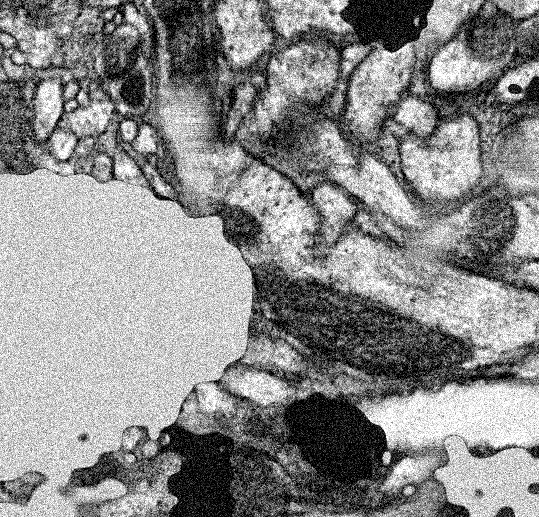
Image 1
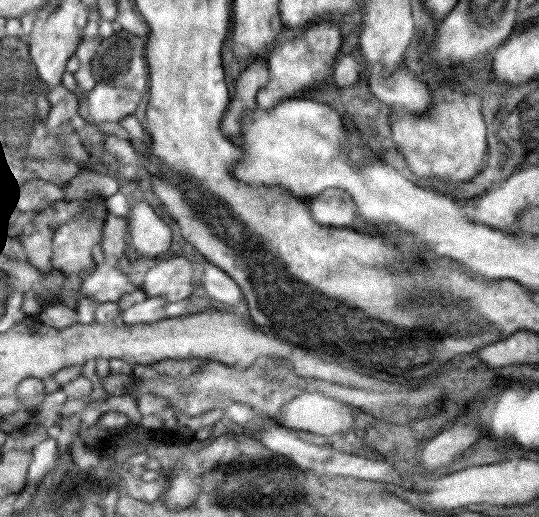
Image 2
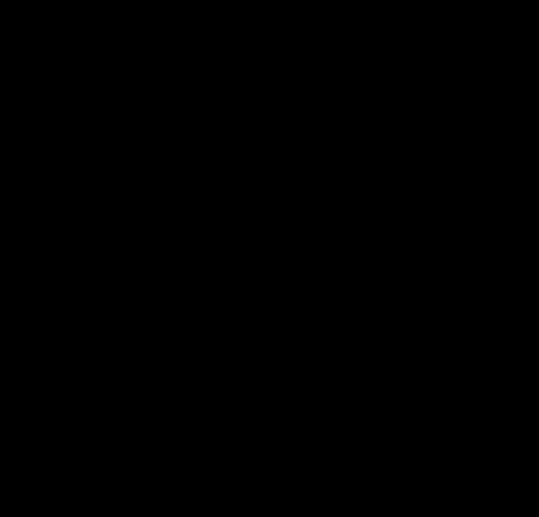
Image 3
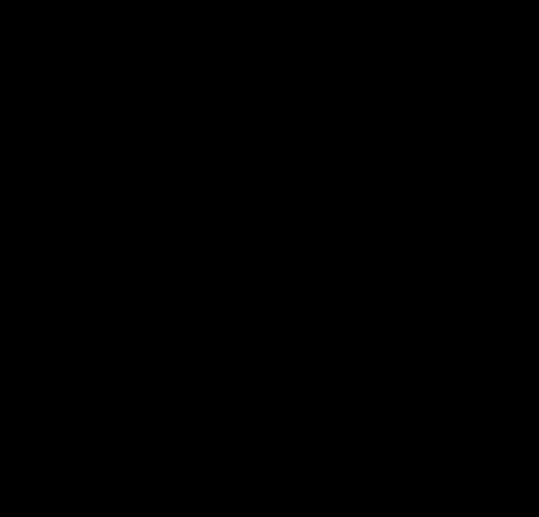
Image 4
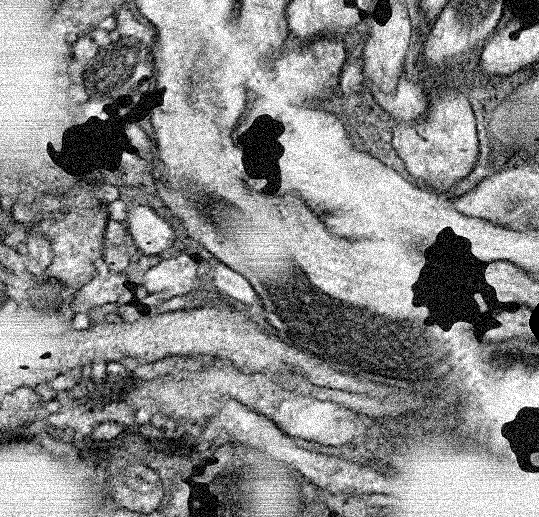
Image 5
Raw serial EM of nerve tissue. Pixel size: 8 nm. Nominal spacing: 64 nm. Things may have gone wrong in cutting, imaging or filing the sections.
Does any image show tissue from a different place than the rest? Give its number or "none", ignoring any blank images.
none

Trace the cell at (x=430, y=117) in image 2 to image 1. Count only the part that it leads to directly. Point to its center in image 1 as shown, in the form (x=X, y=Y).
(x=436, y=171)

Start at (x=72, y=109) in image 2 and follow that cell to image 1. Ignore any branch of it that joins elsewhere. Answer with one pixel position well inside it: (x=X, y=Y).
(x=62, y=143)

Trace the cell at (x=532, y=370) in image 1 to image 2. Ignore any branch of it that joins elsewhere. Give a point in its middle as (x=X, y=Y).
(x=523, y=346)

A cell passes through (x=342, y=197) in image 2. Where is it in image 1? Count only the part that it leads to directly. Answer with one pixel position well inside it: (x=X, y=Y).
(x=336, y=211)

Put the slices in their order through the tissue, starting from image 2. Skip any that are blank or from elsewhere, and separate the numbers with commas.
2, 5, 1

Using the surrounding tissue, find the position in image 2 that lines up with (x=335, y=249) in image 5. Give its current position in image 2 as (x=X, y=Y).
(x=316, y=236)

